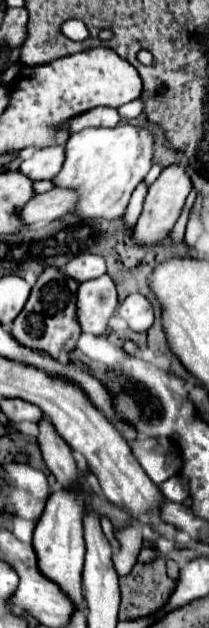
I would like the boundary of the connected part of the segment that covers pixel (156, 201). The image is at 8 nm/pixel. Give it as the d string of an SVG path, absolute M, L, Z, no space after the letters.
M181 164L167 166L161 172L161 176L149 186L149 194L145 198L143 212L141 212L141 216L137 220L137 226L135 226L135 240L139 240L139 244L161 242L171 232L171 228L175 226L175 222L177 222L177 218L181 214L181 208L185 204L185 198L191 192L191 188L193 188L193 182L185 174L185 168Z

